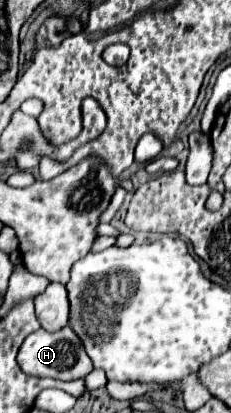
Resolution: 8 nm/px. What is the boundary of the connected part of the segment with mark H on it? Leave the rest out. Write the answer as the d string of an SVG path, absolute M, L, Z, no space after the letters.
M43 327L37 329L23 341L19 355L17 355L17 363L27 375L55 377L55 379L63 379L63 381L79 379L79 377L85 377L89 371L93 371L91 359L87 359L87 353L83 351L83 343L71 327L63 327L53 333Z

